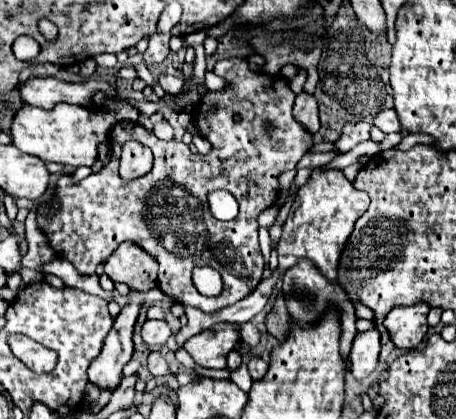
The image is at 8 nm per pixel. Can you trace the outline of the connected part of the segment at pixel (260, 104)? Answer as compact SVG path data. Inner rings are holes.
M239 57L217 61L213 73L223 77L227 81L227 87L221 91L207 91L195 113L197 135L203 135L213 145L209 155L199 155L199 153L193 155L189 147L181 141L161 141L153 135L153 131L145 129L139 123L119 121L111 131L109 163L99 173L93 173L79 183L73 181L71 173L59 175L51 195L51 199L59 203L59 209L53 211L47 201L39 205L37 225L43 231L49 247L55 251L55 255L67 259L81 275L93 275L97 265L107 261L109 253L113 253L117 245L125 241L133 241L141 249L151 253L151 257L157 259L159 289L167 297L177 297L179 303L189 303L205 313L213 313L227 305L233 305L243 297L247 297L251 291L255 291L255 287L259 285L265 261L257 241L257 229L259 229L257 213L261 213L263 209L271 207L277 201L277 193L279 193L277 177L283 171L295 169L297 161L313 145L313 139L311 139L311 133L307 133L307 129L303 129L303 125L299 125L299 121L295 121L293 117L295 93L287 85L289 81L285 77L251 71L249 63ZM233 113L241 115L241 121L237 125L233 125ZM265 121L271 121L275 125L275 131L271 135L263 135ZM131 139L147 145L155 155L155 163L147 175L137 177L135 181L123 181L119 175L119 155L121 155L123 143ZM215 189L227 189L237 199L239 215L233 221L223 223L209 213L207 195ZM203 265L217 269L223 277L223 291L217 297L205 297L193 285L191 273L195 267L203 267Z

